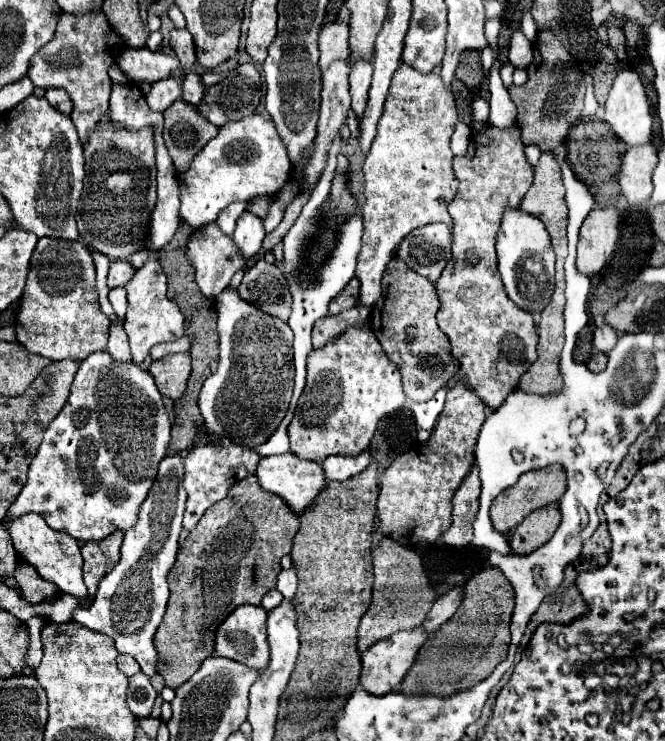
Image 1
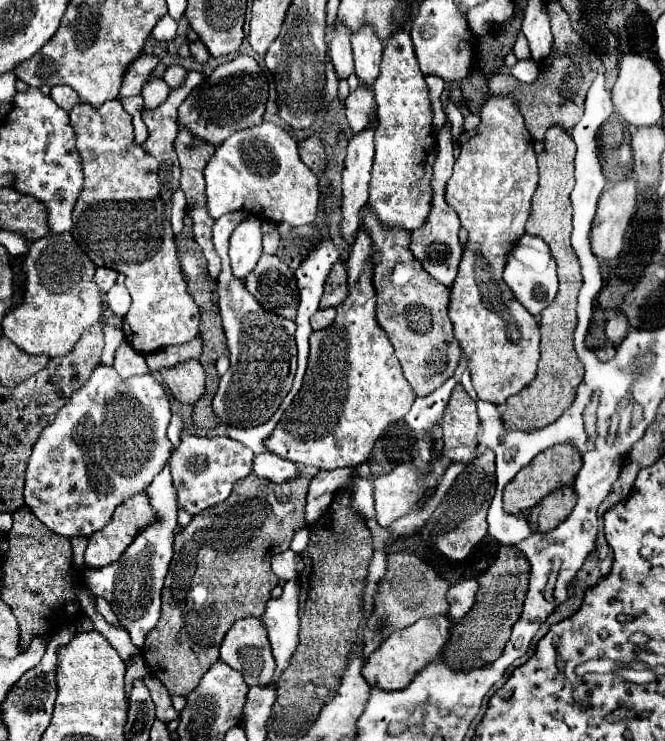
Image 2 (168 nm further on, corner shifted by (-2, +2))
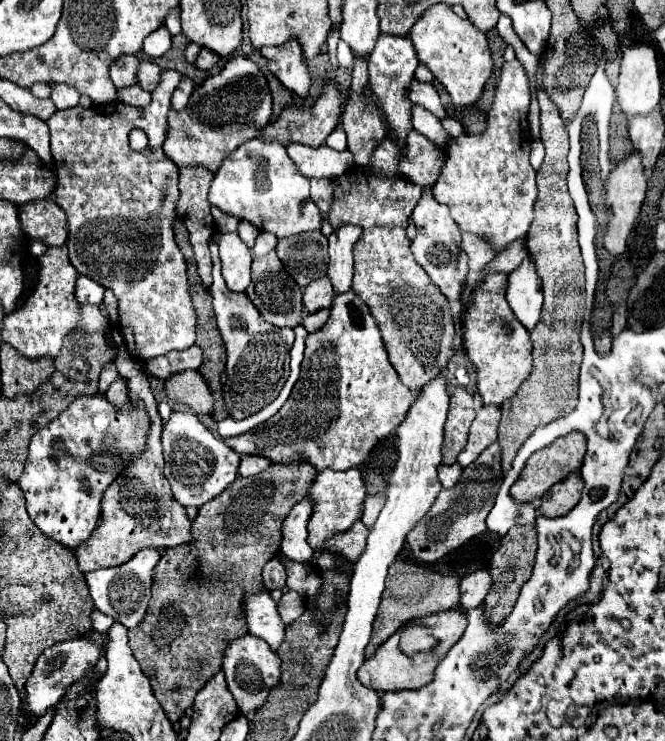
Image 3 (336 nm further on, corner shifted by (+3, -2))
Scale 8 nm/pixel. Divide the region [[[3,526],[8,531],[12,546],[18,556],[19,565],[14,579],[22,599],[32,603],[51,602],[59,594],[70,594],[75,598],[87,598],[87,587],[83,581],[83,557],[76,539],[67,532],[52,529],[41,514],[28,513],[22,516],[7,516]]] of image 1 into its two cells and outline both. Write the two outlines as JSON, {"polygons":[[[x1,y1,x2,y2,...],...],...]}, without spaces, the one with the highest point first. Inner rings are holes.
{"polygons":[[[28,513,22,516,7,516,3,526,8,531,12,546,19,562,34,567,44,581,49,581,61,594,70,594,75,598,87,598,87,587,83,581,83,557,76,539,67,532,52,529,41,514]],[[19,562,13,576,19,587,20,597,31,604,51,602,60,594,56,586,49,581,44,581,34,567,28,566,28,564]]]}

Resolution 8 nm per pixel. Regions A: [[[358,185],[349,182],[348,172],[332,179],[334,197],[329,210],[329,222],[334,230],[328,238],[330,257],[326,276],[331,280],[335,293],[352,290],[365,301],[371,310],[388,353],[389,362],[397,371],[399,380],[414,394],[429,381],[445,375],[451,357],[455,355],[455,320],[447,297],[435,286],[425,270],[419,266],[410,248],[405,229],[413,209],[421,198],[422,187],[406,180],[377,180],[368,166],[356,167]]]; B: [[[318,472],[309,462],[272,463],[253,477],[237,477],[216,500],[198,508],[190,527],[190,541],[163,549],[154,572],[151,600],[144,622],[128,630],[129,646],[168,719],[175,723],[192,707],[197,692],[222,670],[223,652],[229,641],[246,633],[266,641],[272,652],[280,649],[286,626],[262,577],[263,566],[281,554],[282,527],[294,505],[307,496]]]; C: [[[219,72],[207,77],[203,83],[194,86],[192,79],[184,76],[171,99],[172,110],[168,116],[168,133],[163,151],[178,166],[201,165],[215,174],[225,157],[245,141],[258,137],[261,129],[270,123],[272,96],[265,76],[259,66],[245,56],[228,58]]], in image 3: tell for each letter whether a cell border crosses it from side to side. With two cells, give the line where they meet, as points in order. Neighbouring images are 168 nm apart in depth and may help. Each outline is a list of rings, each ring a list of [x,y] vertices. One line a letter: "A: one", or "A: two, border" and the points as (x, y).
A: two, border (334, 229), (343, 223), (356, 224), (361, 229), (360, 235), (352, 249), (352, 289)
B: two, border (268, 592), (254, 593), (242, 602), (248, 631)
C: two, border (195, 87), (188, 96), (186, 104), (179, 110), (172, 110)

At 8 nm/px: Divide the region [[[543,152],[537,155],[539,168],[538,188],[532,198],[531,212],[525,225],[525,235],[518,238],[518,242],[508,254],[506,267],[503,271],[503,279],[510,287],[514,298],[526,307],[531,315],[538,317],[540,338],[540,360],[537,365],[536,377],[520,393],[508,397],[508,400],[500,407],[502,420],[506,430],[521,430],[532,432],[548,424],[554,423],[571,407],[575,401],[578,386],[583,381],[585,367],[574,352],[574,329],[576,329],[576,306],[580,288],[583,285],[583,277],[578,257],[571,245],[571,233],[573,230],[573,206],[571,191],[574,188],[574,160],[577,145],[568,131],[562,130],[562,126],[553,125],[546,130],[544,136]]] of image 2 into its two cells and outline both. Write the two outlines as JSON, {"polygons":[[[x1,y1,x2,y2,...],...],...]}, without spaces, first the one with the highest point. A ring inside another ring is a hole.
{"polygons":[[[553,125,546,130,543,152,537,155,539,168,538,188,532,198,531,212,525,225,525,234,541,237,556,260,558,291,552,303,538,317,540,360,536,377,520,393,508,397,500,407,506,430,532,432,554,423,575,401,578,386,583,381,585,367,574,352,574,329,576,329,576,306,583,277,578,257,571,245,573,230,573,206,571,191,574,188,574,160,577,145,562,126]],[[525,234,518,238,518,242,508,254,503,279,510,287,514,298,535,317,539,317,543,309,552,303,559,286,556,260,541,237]]]}

